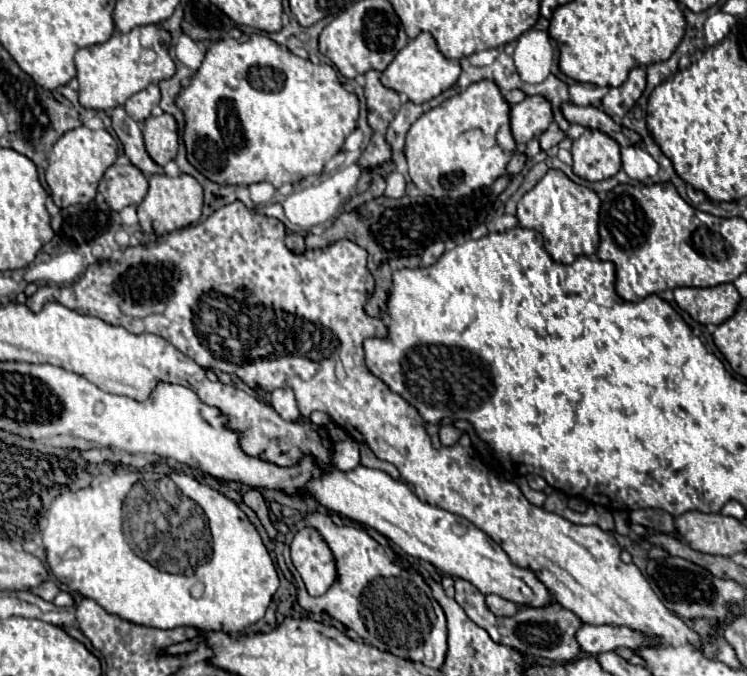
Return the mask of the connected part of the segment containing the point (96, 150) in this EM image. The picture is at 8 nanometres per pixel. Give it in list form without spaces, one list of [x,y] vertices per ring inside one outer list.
[[[85,125],[67,131],[49,153],[49,167],[45,171],[45,181],[51,187],[51,197],[57,207],[69,207],[77,203],[89,203],[97,195],[97,185],[103,173],[117,159],[117,141],[105,129],[89,129]]]

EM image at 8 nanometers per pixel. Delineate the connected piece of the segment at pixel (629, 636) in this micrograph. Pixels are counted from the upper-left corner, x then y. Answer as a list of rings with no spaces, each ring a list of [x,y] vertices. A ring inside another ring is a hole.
[[[581,625],[575,633],[575,639],[581,647],[581,653],[589,653],[589,655],[597,655],[597,653],[603,653],[603,651],[613,651],[617,647],[639,649],[639,647],[649,643],[637,631],[631,631],[627,627],[611,627],[611,625],[603,625],[603,627]]]

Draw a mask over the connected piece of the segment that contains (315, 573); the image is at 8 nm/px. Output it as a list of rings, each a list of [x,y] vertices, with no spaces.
[[[301,529],[291,543],[291,559],[309,595],[323,595],[337,577],[333,553],[315,529]]]

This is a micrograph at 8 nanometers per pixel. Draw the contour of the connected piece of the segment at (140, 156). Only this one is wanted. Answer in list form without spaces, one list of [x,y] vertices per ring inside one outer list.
[[[115,107],[111,111],[111,119],[113,119],[113,129],[117,133],[117,137],[123,143],[125,155],[131,159],[131,163],[143,171],[145,177],[151,177],[155,173],[165,173],[161,165],[155,165],[155,161],[149,157],[145,145],[143,145],[143,135],[141,135],[141,127],[137,121],[133,121],[131,117],[127,117],[123,107]]]

